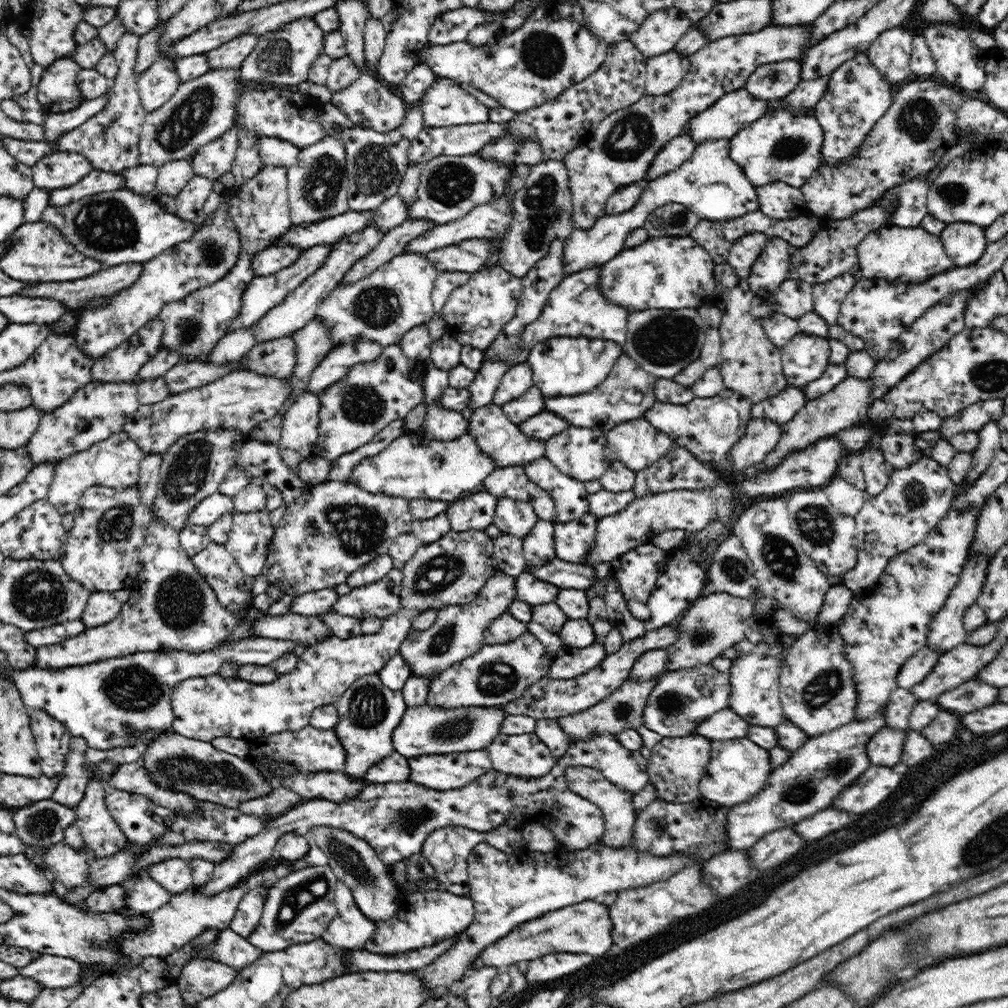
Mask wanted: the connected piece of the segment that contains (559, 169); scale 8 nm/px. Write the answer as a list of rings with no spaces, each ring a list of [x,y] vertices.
[[[544,160],[540,165],[531,167],[530,174],[525,181],[525,186],[514,192],[511,202],[513,217],[507,234],[501,239],[499,249],[498,264],[508,272],[511,272],[518,278],[524,278],[524,274],[532,268],[541,258],[549,254],[550,244],[554,240],[563,242],[570,238],[574,232],[574,223],[572,222],[572,193],[569,184],[568,168],[560,160]]]

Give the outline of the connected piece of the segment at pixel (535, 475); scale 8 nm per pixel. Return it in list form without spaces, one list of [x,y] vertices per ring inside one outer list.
[[[545,456],[524,464],[528,480],[550,493],[555,502],[558,523],[566,523],[588,513],[588,494],[602,490],[598,480],[580,482],[562,474]]]

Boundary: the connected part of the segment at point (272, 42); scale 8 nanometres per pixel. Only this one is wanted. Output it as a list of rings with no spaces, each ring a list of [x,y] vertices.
[[[302,17],[283,24],[279,29],[258,36],[256,46],[238,66],[238,86],[243,91],[266,88],[294,88],[310,81],[311,64],[323,53],[324,32],[311,17]]]

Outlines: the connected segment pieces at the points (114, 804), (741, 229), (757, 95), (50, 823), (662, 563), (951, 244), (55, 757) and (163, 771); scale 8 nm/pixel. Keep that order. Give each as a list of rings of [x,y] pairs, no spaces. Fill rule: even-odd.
[[[108,791],[105,803],[114,822],[133,844],[148,844],[156,840],[174,820],[174,813],[143,794]]]
[[[759,210],[727,221],[699,219],[689,236],[706,250],[715,265],[722,265],[727,263],[731,247],[741,237],[755,233],[766,234],[766,230],[772,228],[775,222],[775,219]]]
[[[783,60],[775,63],[760,64],[752,72],[744,89],[750,97],[758,101],[780,100],[794,90],[800,82],[800,63],[798,60]]]
[[[51,798],[13,811],[18,836],[25,844],[50,847],[62,842],[64,828],[74,824],[74,820],[73,808],[68,808]]]
[[[644,543],[632,550],[617,556],[610,561],[609,574],[619,585],[622,597],[627,604],[628,611],[638,619],[649,617],[648,600],[655,588],[658,577],[664,574],[669,561],[670,553],[656,547],[654,543]]]
[[[946,223],[939,238],[946,255],[956,267],[974,264],[985,254],[988,244],[984,228],[970,223]]]
[[[27,709],[36,750],[40,755],[42,775],[57,777],[64,770],[66,754],[70,752],[71,733],[47,712]]]
[[[174,733],[160,734],[150,740],[137,762],[152,777],[154,785],[228,808],[237,808],[246,800],[266,796],[274,788],[274,784],[268,783],[258,767],[248,763],[246,758],[220,751],[214,747],[214,742],[188,739]]]

